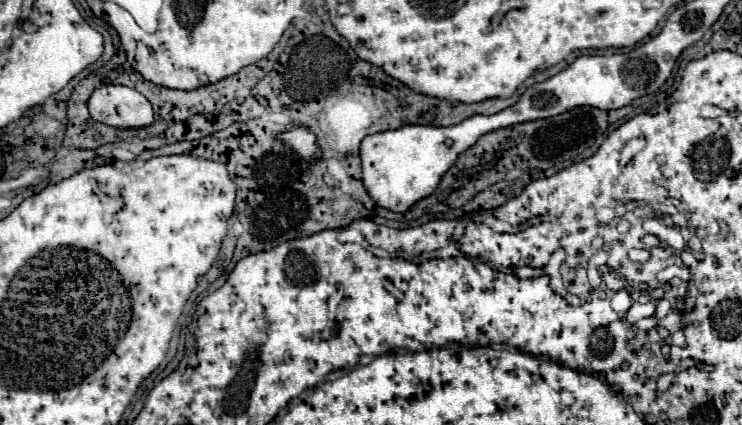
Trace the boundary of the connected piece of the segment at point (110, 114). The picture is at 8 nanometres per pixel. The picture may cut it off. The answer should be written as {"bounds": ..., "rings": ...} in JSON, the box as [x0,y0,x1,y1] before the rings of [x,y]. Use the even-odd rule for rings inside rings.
{"bounds":[88,84,154,128],"rings":[[[120,84],[98,86],[88,100],[90,116],[116,128],[144,128],[154,122],[150,102],[134,88]]]}

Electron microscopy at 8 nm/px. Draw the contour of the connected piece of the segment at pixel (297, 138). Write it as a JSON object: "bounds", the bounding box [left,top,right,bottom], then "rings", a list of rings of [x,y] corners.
{"bounds":[282,128,316,160],"rings":[[[294,128],[290,132],[284,132],[282,134],[282,140],[292,146],[302,158],[306,160],[314,160],[314,154],[316,154],[316,138],[310,130],[306,128]]]}

